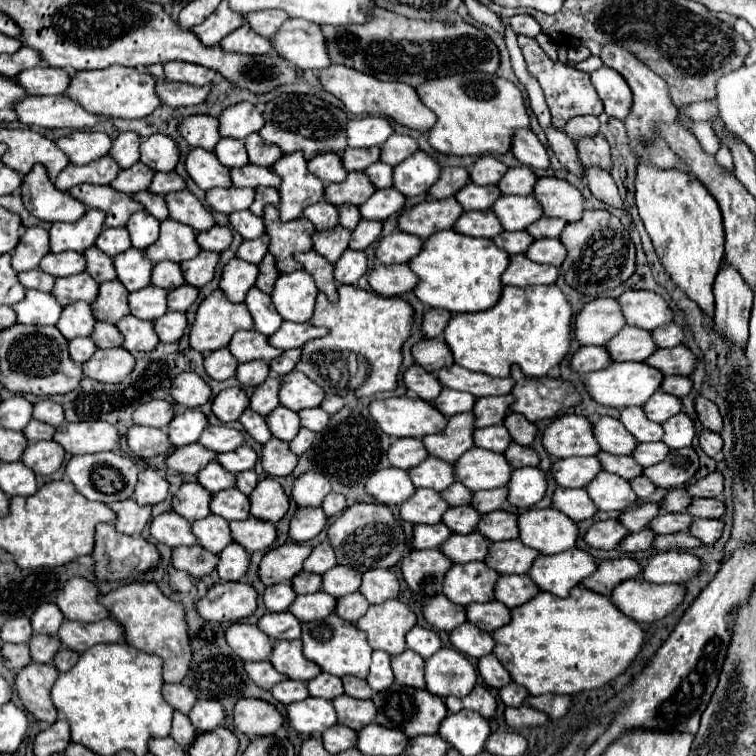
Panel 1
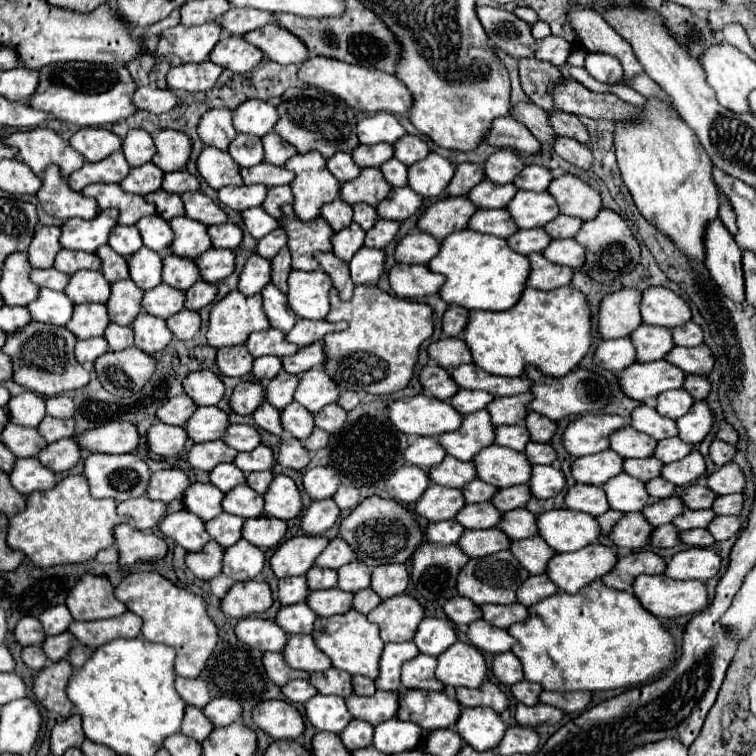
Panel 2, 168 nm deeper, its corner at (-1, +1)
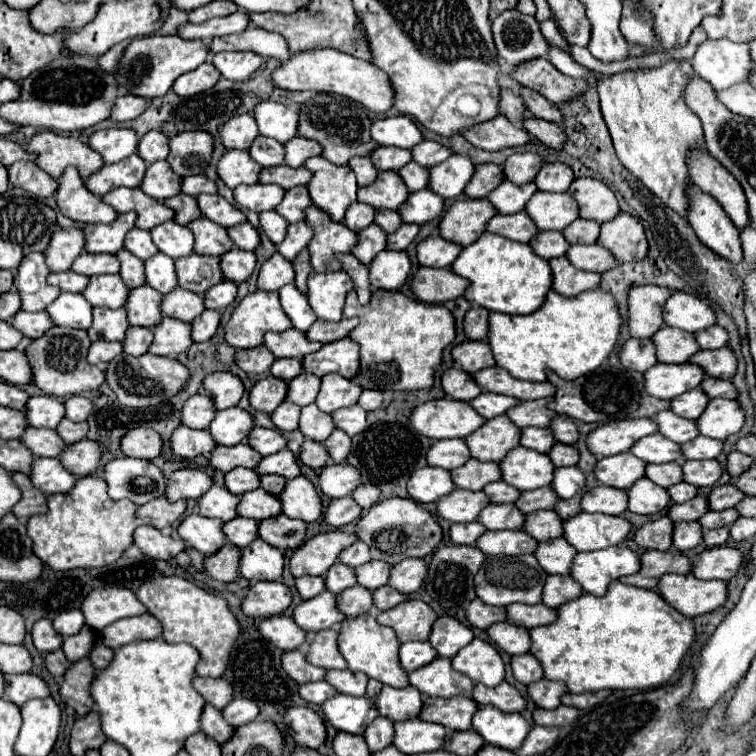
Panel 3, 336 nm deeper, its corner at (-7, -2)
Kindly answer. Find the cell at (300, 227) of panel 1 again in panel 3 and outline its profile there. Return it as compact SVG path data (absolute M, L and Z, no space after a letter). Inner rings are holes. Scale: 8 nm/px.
M312 204L306 208L304 222L312 228L314 236L308 242L310 264L314 272L340 270L340 262L334 258L338 252L350 252L358 244L356 232L348 230L342 222L332 222L330 216Z

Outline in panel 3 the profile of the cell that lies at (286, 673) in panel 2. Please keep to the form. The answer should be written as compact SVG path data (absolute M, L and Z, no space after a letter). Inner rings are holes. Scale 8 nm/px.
M292 650L292 652L286 652L282 654L282 668L288 676L292 676L292 680L296 680L296 684L306 684L306 682L316 682L316 680L322 680L326 670L324 668L316 668L316 666L310 666L304 658L302 652L298 650Z

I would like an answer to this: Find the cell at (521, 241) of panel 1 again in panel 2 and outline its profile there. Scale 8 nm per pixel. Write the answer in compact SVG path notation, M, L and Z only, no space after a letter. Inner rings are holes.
M530 229L530 231L518 231L512 237L508 237L508 245L522 255L530 255L536 251L544 251L550 245L552 237L544 229Z

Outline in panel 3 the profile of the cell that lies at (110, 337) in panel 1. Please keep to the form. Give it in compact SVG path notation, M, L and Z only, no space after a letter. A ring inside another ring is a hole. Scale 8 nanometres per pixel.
M128 328L124 338L124 352L130 356L142 356L148 352L152 344L152 330L150 328Z

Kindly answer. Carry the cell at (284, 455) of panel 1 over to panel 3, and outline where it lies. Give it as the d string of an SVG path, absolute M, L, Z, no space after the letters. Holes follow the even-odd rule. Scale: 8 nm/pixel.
M308 438L302 442L298 456L300 456L300 462L306 464L306 466L310 466L312 470L324 468L330 462L326 448L322 444L314 442L314 440L308 440Z

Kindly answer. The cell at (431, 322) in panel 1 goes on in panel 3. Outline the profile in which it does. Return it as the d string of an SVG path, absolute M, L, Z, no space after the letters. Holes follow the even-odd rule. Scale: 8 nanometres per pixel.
M474 306L464 316L464 334L470 340L484 340L476 336L486 336L486 308Z

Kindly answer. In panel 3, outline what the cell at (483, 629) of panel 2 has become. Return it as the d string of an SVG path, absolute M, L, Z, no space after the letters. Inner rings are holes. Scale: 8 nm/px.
M500 622L500 624L492 624L490 628L486 628L486 634L490 636L490 640L498 648L502 648L510 656L524 654L524 652L530 650L528 630L524 630L520 626L512 626L512 624Z

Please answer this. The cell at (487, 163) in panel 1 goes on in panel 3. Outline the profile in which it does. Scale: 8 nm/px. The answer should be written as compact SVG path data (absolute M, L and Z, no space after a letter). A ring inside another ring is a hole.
M514 152L512 156L508 156L508 160L504 162L502 170L504 170L504 178L514 182L514 184L526 184L532 182L534 176L538 174L542 166L542 158L532 154L532 152Z

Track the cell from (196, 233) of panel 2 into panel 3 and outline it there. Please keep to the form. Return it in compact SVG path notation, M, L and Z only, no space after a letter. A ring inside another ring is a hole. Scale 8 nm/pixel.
M200 218L188 224L194 234L194 252L206 256L222 256L232 248L232 240L226 234L226 228L210 222L208 218Z

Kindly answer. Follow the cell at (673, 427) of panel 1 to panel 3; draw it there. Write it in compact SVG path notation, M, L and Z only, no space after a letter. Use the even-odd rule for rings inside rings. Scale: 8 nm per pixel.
M714 398L708 402L702 416L696 420L698 434L726 440L728 436L736 434L744 424L744 410L738 406L736 400Z

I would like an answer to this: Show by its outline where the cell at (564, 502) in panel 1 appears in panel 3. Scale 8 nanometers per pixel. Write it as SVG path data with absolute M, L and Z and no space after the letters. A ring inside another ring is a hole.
M596 486L582 496L584 512L600 512L600 514L624 514L628 496L624 490L610 486Z

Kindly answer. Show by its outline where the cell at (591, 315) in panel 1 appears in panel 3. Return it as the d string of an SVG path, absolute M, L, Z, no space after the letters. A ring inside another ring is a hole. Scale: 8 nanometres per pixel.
M634 286L628 292L628 330L632 338L650 338L664 326L662 306L670 290L660 286Z

